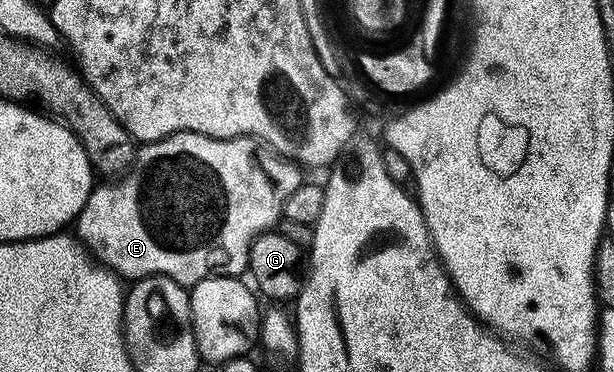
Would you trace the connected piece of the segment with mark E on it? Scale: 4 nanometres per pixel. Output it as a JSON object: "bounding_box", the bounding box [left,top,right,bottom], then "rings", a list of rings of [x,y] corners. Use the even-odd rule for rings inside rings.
{"bounding_box":[75,132,303,286],"rings":[[[176,132],[159,142],[140,145],[136,149],[133,163],[124,175],[120,178],[110,179],[108,182],[101,182],[105,184],[98,183],[94,187],[75,221],[75,229],[77,228],[75,236],[98,264],[104,264],[106,268],[116,272],[118,276],[129,282],[142,280],[145,276],[166,276],[180,284],[192,286],[209,276],[240,277],[249,267],[249,251],[253,243],[265,232],[278,227],[277,219],[279,221],[282,219],[287,198],[291,198],[291,194],[295,194],[295,190],[303,183],[301,172],[302,169],[293,161],[277,155],[272,148],[265,147],[260,140],[254,140],[251,136],[236,136],[230,140],[216,140],[210,136],[195,134],[194,132]]]}

